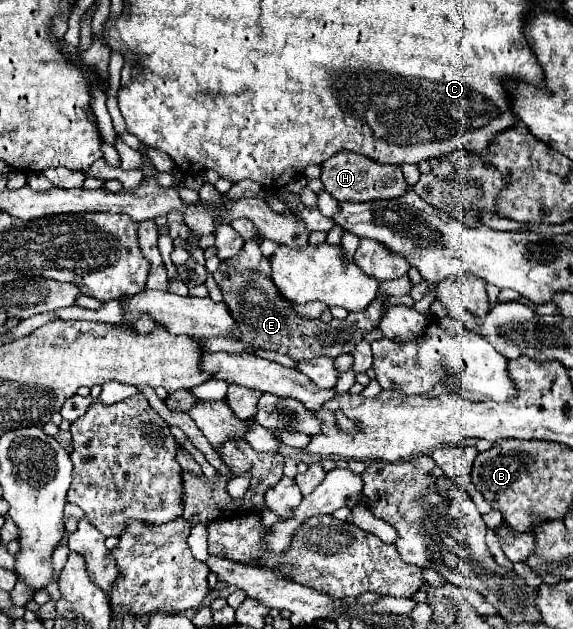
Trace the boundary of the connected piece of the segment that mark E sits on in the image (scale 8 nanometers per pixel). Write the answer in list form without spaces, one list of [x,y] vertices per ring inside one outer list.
[[[226,261],[218,267],[214,273],[216,283],[222,289],[224,303],[228,305],[232,317],[236,319],[240,327],[240,341],[256,345],[264,351],[276,351],[276,353],[286,353],[296,361],[306,361],[314,357],[338,357],[342,353],[352,353],[356,343],[362,341],[366,333],[370,333],[378,323],[382,321],[382,315],[386,313],[386,301],[390,295],[378,293],[378,297],[358,313],[348,313],[346,319],[332,319],[324,323],[322,319],[306,319],[296,315],[286,303],[282,301],[282,295],[276,291],[274,283],[268,281],[266,275],[262,273],[236,273],[234,269],[228,267]]]

